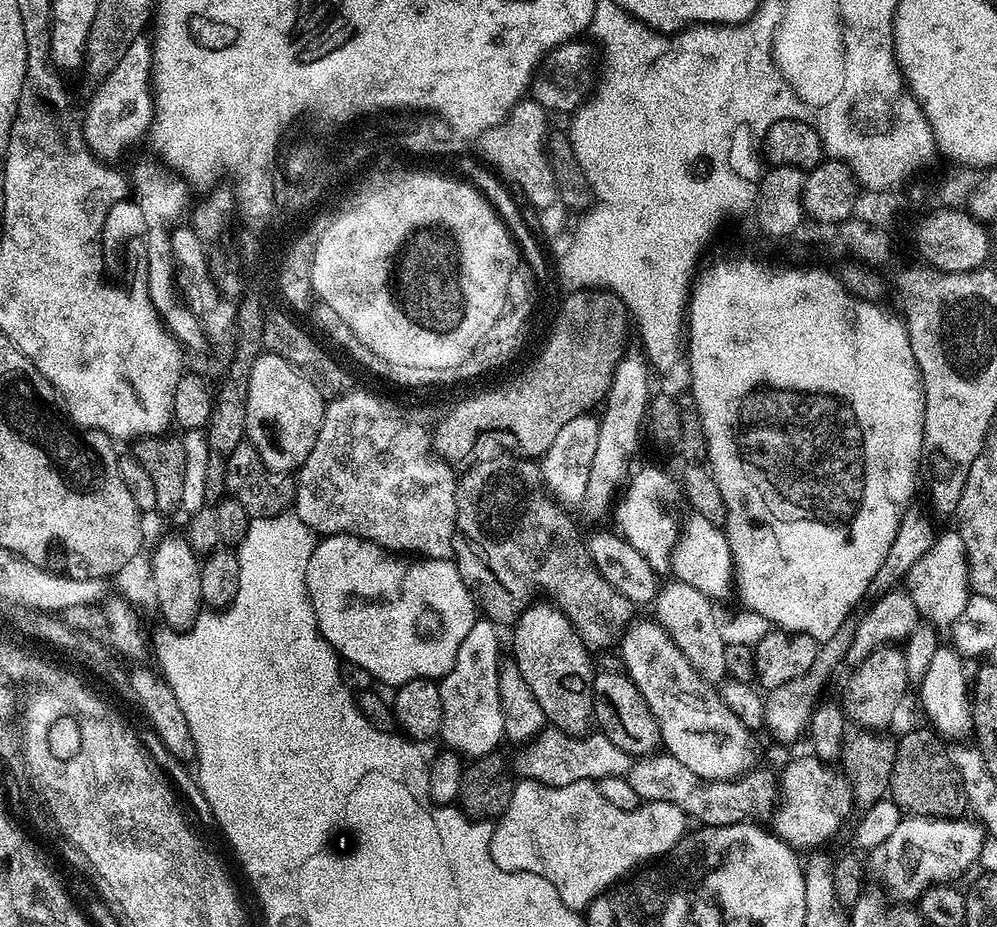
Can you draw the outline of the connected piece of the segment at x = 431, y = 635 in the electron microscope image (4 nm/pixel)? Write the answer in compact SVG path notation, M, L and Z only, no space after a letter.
M325 536L310 555L306 586L320 637L341 661L370 670L373 681L399 686L415 680L439 681L454 666L458 646L470 634L478 609L451 559L407 559L360 536Z

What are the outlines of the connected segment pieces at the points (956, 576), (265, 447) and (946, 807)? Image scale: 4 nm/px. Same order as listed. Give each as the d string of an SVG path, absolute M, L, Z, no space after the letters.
M950 528L950 531L944 534L939 533L929 552L922 556L908 572L906 584L915 602L917 613L937 629L949 629L954 621L958 620L972 595L968 555L959 531Z
M263 351L251 371L246 401L247 443L262 454L262 462L275 472L295 473L306 462L322 418L326 399L312 385L303 371L278 354Z
M931 727L916 728L896 740L893 772L888 791L890 799L901 808L901 813L926 818L950 820L965 815L968 803L958 770L950 762L945 741Z

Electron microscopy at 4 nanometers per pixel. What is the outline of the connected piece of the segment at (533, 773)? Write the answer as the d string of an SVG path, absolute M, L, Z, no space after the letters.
M551 726L545 727L532 747L527 775L546 786L570 786L570 782L597 781L611 776L627 777L634 763L633 757L628 756L626 750L618 750L610 738L599 734L567 736Z

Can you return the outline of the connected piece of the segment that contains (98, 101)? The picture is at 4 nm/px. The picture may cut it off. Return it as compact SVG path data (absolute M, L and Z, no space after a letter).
M141 35L136 41L130 43L122 60L118 62L112 73L99 81L100 89L92 96L84 116L82 112L82 127L84 140L88 147L101 158L112 158L124 147L140 139L151 129L156 114L156 100L152 66L153 45L148 44L147 35Z

